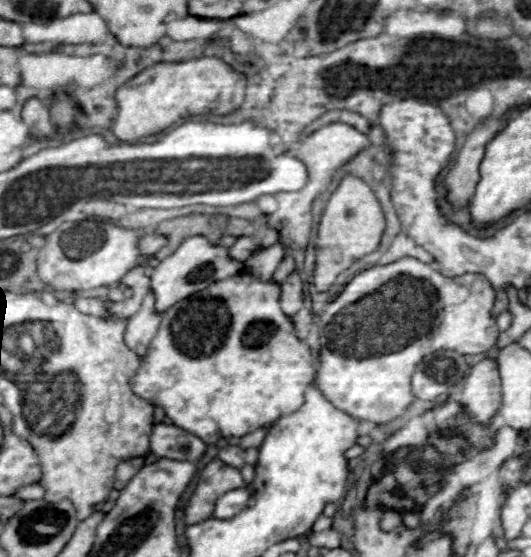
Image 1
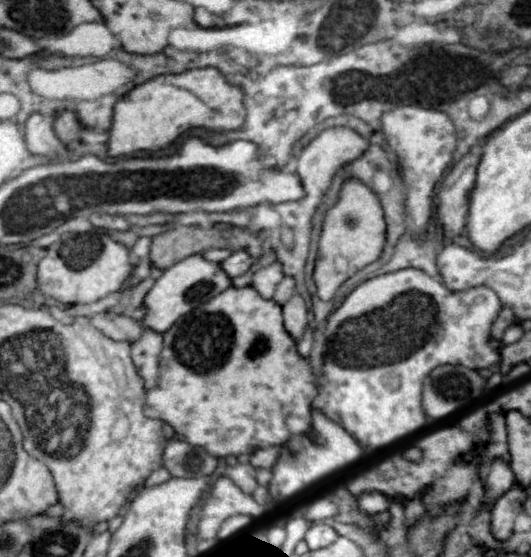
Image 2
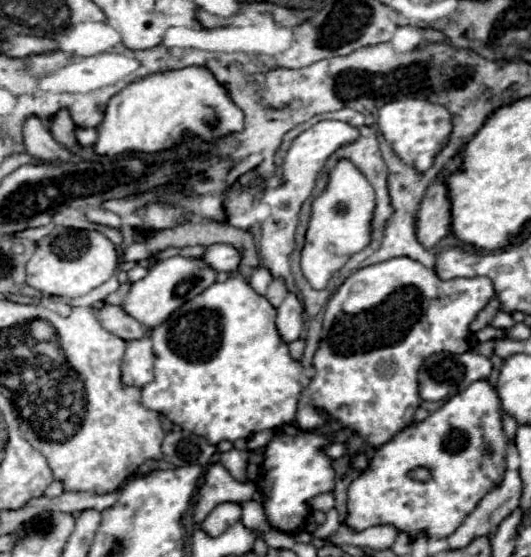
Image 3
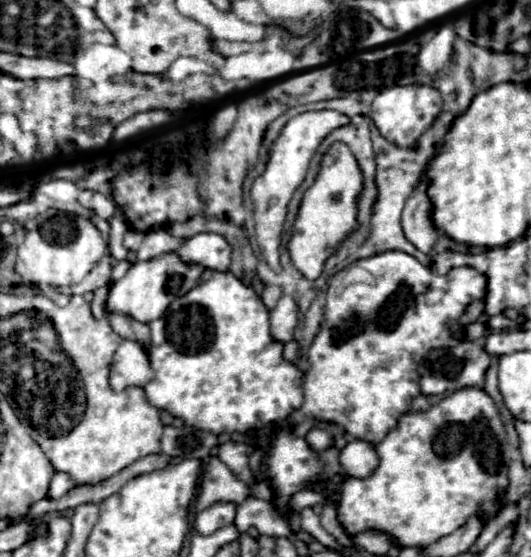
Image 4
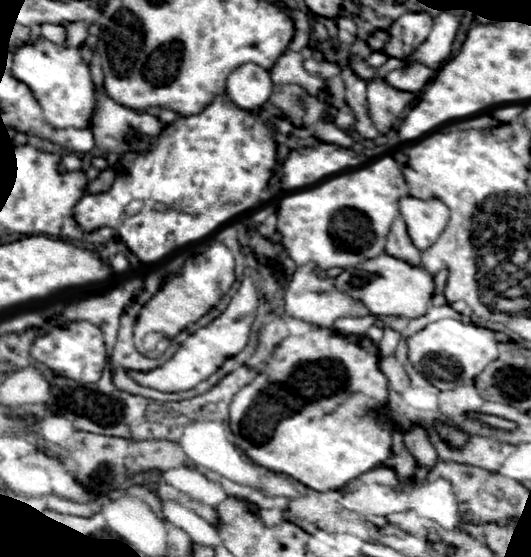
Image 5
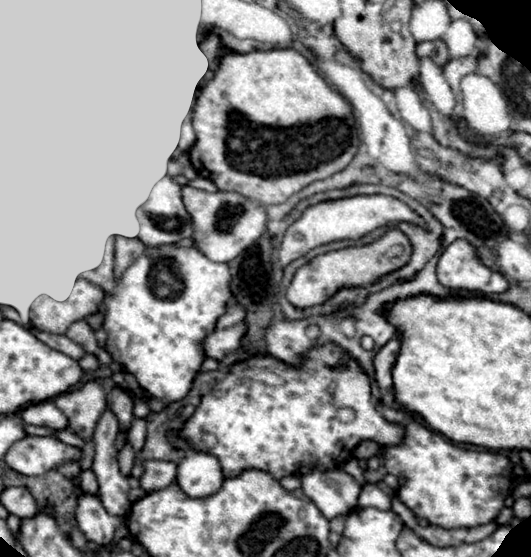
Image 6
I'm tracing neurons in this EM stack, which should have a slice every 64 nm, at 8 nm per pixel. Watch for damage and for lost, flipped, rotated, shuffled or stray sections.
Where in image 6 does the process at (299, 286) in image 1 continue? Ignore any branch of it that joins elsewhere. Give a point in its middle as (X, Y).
(219, 345)

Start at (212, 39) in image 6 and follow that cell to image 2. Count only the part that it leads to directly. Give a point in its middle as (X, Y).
(67, 127)

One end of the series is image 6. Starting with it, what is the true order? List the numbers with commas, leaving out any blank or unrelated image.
6, 5, 4, 3, 2, 1

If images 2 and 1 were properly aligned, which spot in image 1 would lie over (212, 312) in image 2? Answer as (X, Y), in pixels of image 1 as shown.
(207, 301)

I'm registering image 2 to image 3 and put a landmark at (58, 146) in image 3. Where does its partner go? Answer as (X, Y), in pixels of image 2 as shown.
(62, 153)

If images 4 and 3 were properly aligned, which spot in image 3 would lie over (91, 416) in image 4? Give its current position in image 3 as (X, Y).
(93, 423)

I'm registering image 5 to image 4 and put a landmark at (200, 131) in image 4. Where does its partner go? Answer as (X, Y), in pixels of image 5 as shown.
(269, 402)

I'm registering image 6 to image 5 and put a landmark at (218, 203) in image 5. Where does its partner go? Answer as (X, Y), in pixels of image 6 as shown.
(277, 382)

